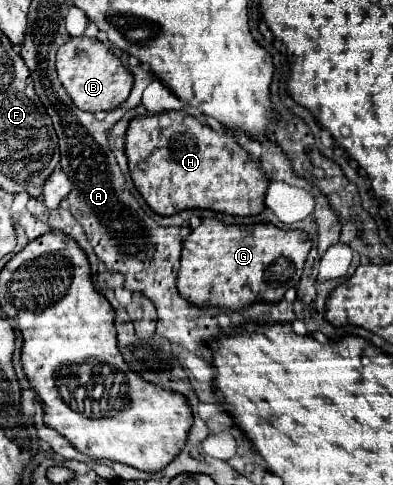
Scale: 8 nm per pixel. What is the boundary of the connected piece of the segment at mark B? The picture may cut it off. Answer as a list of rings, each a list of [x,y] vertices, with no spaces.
[[[73,37],[59,47],[57,73],[73,103],[89,113],[117,109],[129,97],[133,87],[133,75],[123,67],[119,57],[115,57],[105,43],[91,37]]]

